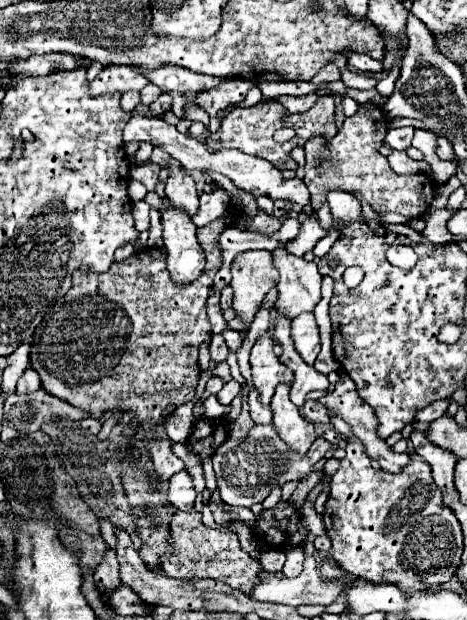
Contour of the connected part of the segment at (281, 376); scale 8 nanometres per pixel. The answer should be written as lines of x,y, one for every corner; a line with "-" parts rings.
262,334
252,352
250,352
250,366
252,366
252,384
258,390
258,400
262,406
268,406
272,400
272,388
278,384
292,384
294,374
286,368
278,356
272,352
274,340
272,334

